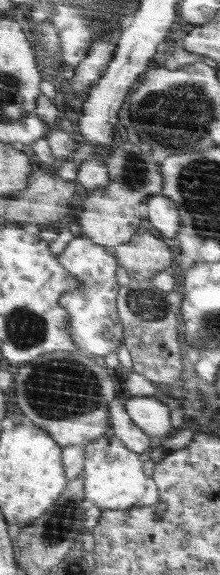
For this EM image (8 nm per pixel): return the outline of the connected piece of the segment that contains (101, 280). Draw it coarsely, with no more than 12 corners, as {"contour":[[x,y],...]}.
{"contour":[[77,232],[61,264],[85,287],[61,305],[73,340],[91,357],[125,340],[120,261]]}

